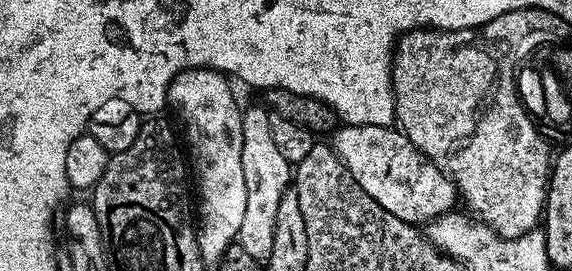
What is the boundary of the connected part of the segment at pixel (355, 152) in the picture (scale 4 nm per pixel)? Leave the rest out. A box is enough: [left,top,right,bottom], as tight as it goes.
[331,125,459,225]

